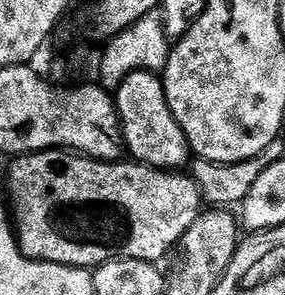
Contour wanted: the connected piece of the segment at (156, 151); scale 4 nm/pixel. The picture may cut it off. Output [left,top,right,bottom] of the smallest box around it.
[114,69,190,171]

